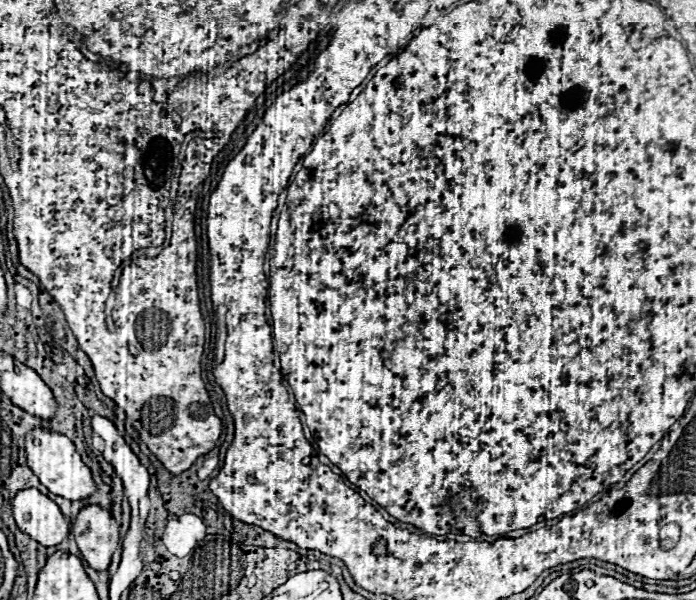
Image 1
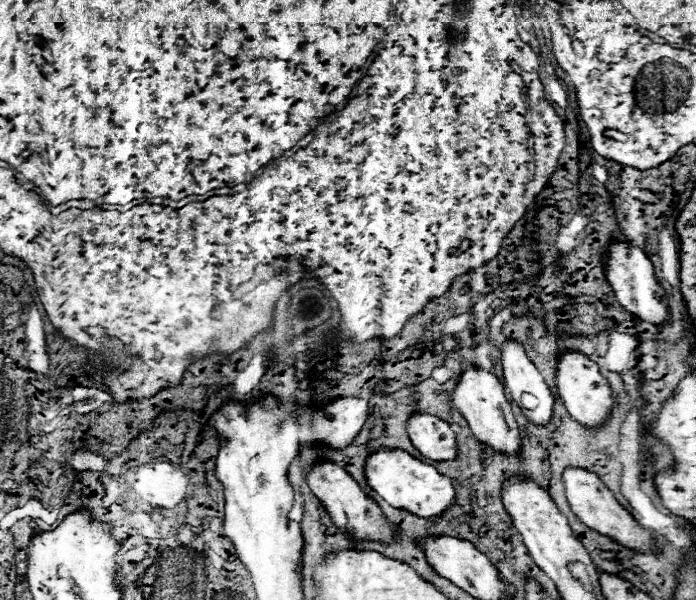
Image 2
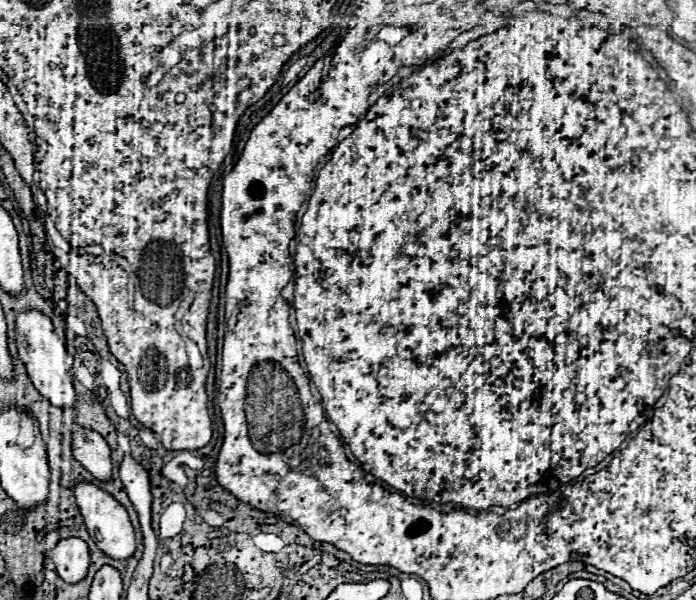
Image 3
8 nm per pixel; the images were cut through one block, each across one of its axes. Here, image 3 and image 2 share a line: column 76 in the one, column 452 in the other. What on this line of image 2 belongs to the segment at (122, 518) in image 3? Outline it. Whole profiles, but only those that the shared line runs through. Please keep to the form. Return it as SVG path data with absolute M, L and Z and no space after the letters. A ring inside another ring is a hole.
M402 450L372 454L366 462L366 482L390 506L402 508L402 510L406 510L410 514L416 514L420 518L440 516L456 500L456 492L454 492L454 486L452 486L448 476L440 474L434 466L424 464L424 462L416 460L414 456L402 452Z

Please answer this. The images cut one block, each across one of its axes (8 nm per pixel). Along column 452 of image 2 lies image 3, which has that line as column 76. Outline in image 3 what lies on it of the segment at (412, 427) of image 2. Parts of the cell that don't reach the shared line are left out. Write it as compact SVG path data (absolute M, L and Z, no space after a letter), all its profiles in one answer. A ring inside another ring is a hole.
M84 430L84 434L72 434L72 450L74 458L96 478L108 482L112 478L112 458L110 446L106 440L92 430Z

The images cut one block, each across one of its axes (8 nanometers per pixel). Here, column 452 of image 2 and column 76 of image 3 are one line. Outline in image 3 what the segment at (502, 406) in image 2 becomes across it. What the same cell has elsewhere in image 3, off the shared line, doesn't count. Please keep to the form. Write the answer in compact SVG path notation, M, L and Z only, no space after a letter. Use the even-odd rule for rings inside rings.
M30 310L26 314L16 316L16 326L26 336L26 346L18 346L18 356L24 360L26 372L32 378L34 388L44 398L48 398L54 406L58 406L58 408L74 408L76 402L78 402L78 394L76 394L74 384L72 384L74 356L68 354L64 342L58 338L58 334L56 334L56 330L52 326L52 320L46 318L38 310Z

